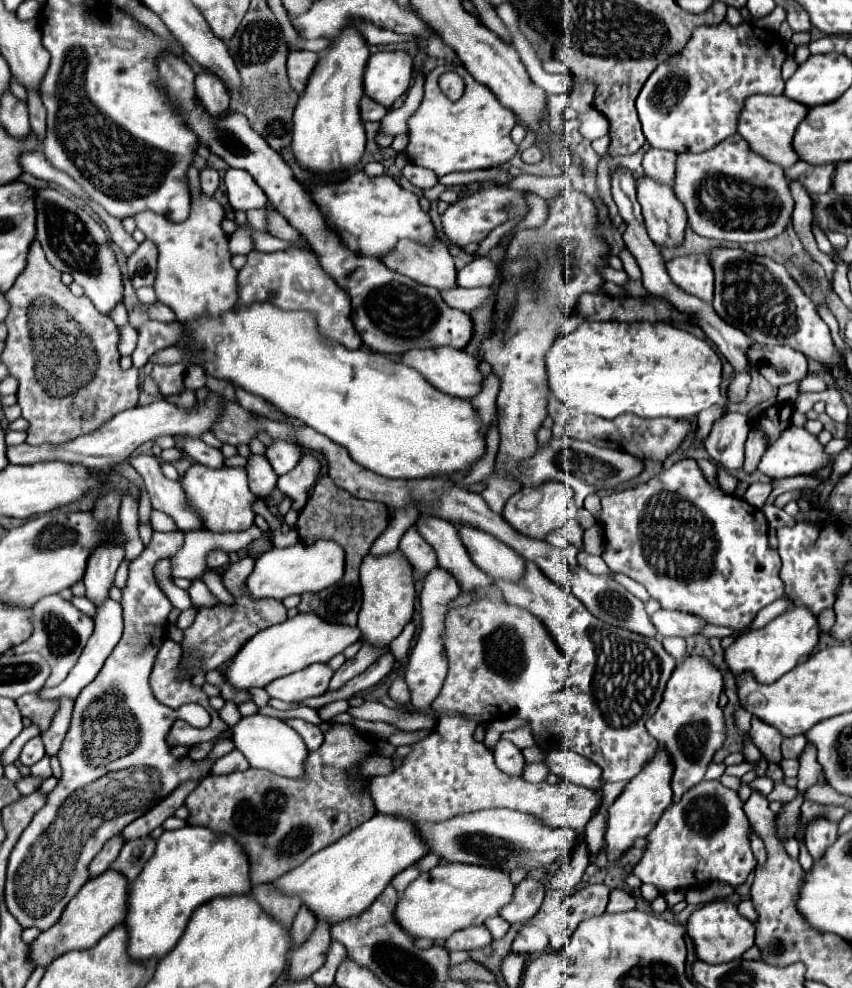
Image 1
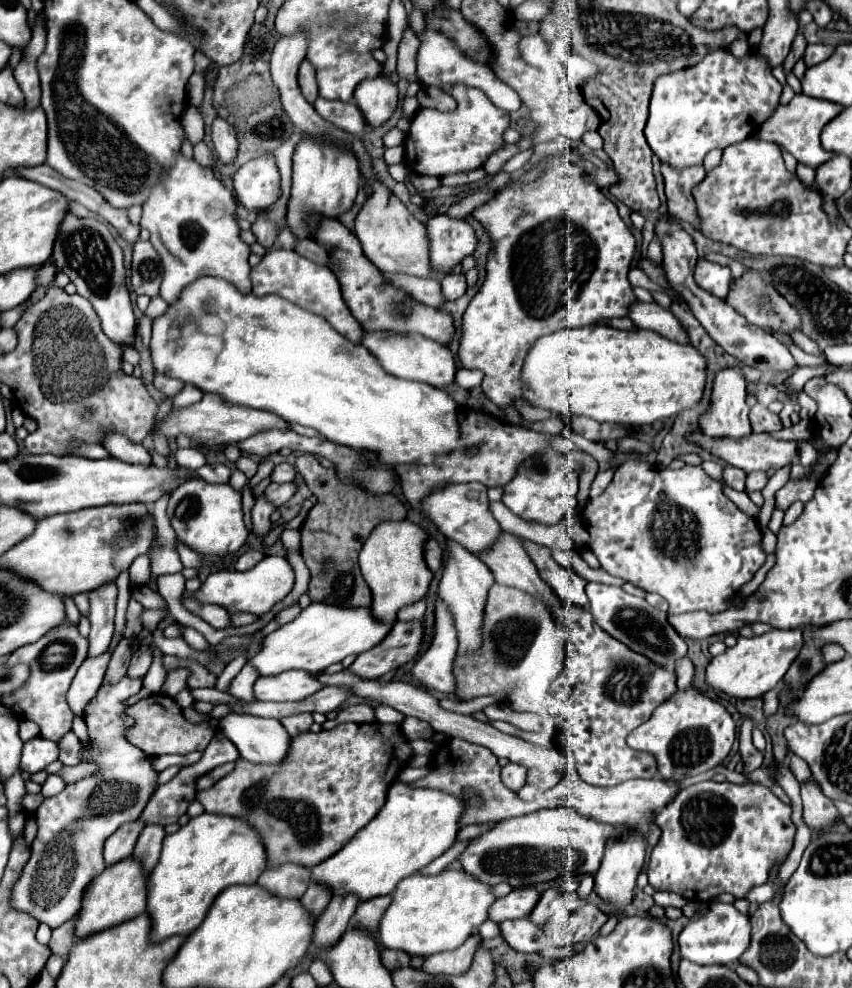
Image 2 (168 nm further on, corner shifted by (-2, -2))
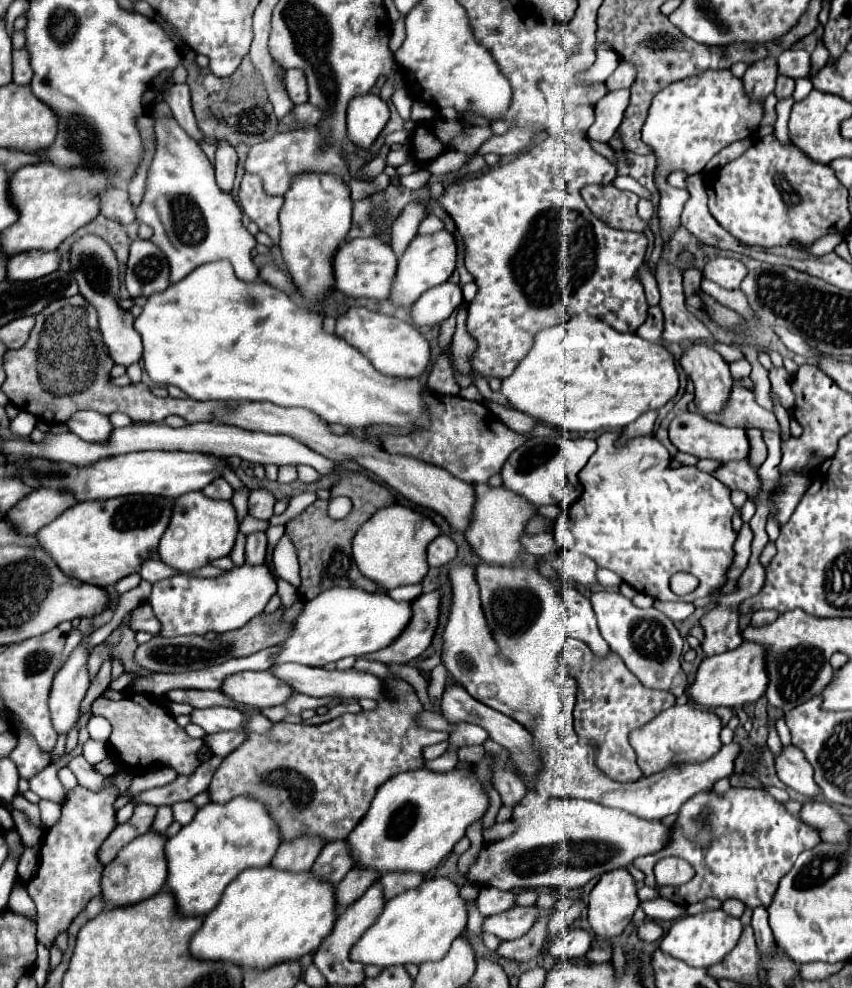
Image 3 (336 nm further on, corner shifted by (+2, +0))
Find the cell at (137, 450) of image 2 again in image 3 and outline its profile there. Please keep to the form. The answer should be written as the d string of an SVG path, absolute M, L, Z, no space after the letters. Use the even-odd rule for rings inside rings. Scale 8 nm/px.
M78 411L70 419L66 419L66 427L78 435L80 439L92 441L92 443L102 443L110 437L112 433L112 423L108 421L106 415L100 415L96 411Z

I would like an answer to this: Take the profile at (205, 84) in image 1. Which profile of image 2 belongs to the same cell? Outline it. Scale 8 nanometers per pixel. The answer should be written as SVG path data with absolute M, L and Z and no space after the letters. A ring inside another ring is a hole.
M218 115L212 123L212 141L214 141L214 147L218 151L220 161L230 163L236 157L236 149L238 149L236 131L230 123L226 123L226 119L222 119Z

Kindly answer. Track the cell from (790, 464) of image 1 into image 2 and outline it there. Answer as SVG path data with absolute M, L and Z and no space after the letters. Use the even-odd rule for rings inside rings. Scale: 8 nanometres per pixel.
M694 433L690 439L694 443L698 443L698 445L702 445L704 449L712 451L714 455L722 457L728 465L744 469L746 473L768 471L768 469L776 469L778 471L778 469L782 469L786 465L792 465L792 463L796 463L800 459L798 441L776 439L776 437L770 437L766 433L750 433L748 437L742 437L742 439L712 439L712 437L704 437L704 433Z

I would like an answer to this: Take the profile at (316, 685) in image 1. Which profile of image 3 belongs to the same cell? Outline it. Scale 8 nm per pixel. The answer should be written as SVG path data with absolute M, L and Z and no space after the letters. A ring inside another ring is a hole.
M242 671L226 677L220 691L228 699L234 699L234 703L264 709L286 703L294 689L276 679L270 671Z

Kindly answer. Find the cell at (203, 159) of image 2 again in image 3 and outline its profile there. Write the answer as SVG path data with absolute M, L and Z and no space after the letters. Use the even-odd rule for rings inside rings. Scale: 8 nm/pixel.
M178 83L178 85L172 85L168 91L166 91L166 103L170 105L172 109L172 115L174 119L178 121L178 125L190 135L194 137L198 143L202 143L202 133L196 125L196 119L194 119L194 113L192 113L192 105L190 105L190 89L186 83Z

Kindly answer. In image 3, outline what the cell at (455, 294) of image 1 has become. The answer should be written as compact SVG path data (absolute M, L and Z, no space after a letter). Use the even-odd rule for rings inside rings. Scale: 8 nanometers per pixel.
M380 237L354 239L350 243L340 245L340 249L334 255L336 289L342 291L346 297L382 301L390 297L390 285L392 285L394 273L396 273L396 255L392 247L384 243Z

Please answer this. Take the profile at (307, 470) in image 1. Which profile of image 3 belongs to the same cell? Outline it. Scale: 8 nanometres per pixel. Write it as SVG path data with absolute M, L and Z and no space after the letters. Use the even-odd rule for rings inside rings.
M256 489L256 491L250 491L248 495L248 513L254 517L254 519L264 519L268 521L272 517L272 507L274 507L276 499L272 497L272 493L264 491L264 489Z

